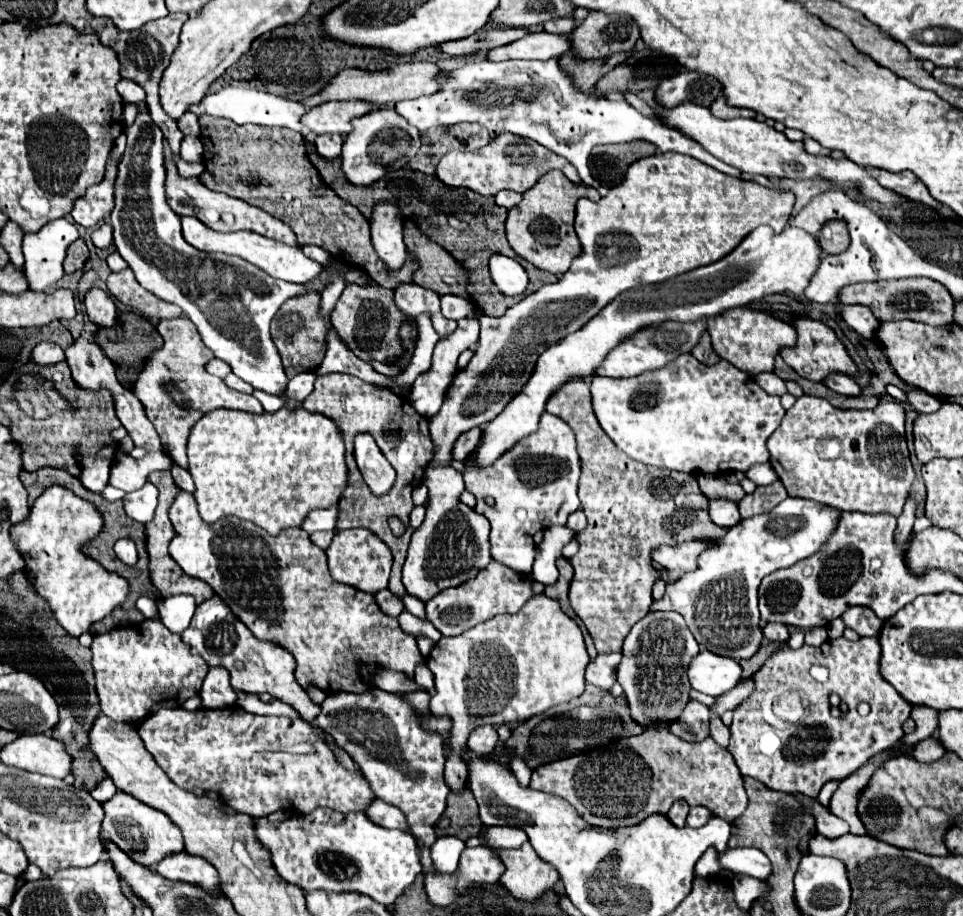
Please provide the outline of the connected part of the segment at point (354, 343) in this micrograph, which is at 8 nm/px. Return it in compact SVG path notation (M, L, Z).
M346 284L346 288L332 312L332 324L338 330L340 338L364 362L370 362L370 360L386 362L388 358L400 354L398 328L400 328L400 322L404 320L404 316L400 316L392 296L394 296L394 290L388 290L382 286Z

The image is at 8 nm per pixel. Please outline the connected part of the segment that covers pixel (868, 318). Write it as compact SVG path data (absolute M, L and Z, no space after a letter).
M836 304L836 308L840 310L842 320L856 330L860 336L864 338L874 338L874 332L878 328L878 320L874 318L872 310L868 306L862 304Z

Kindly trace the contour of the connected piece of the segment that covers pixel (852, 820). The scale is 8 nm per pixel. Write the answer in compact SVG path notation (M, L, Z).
M866 764L866 766L862 766L858 772L854 772L852 776L848 776L846 780L840 782L838 790L834 792L834 796L830 800L830 810L836 816L840 816L842 820L848 822L852 834L866 834L864 826L860 824L860 820L856 816L856 800L858 800L860 788L864 788L864 784L868 782L868 776L876 768L878 768L878 764Z

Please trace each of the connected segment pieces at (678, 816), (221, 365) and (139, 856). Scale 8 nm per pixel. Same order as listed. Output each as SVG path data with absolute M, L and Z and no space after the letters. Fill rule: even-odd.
M676 800L668 812L668 818L672 820L672 824L676 826L686 826L686 814L688 814L688 804L684 800Z
M212 358L208 364L206 364L206 370L218 378L226 378L232 370L230 366L224 362L224 360L218 360L218 358Z
M118 790L102 806L104 806L104 822L102 822L104 834L138 864L156 866L162 860L162 856L184 850L180 828L164 812L158 812L156 808L142 804L138 798L130 796L128 792Z

